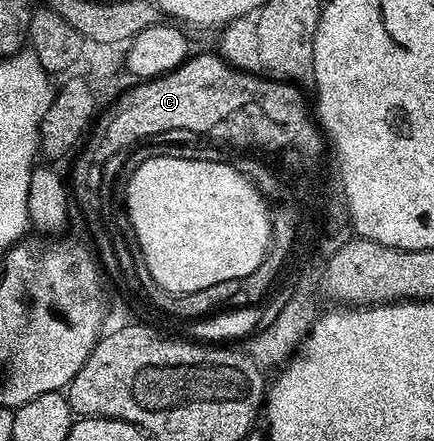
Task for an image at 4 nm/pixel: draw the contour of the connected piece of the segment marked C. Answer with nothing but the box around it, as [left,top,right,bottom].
[77,51,323,165]

